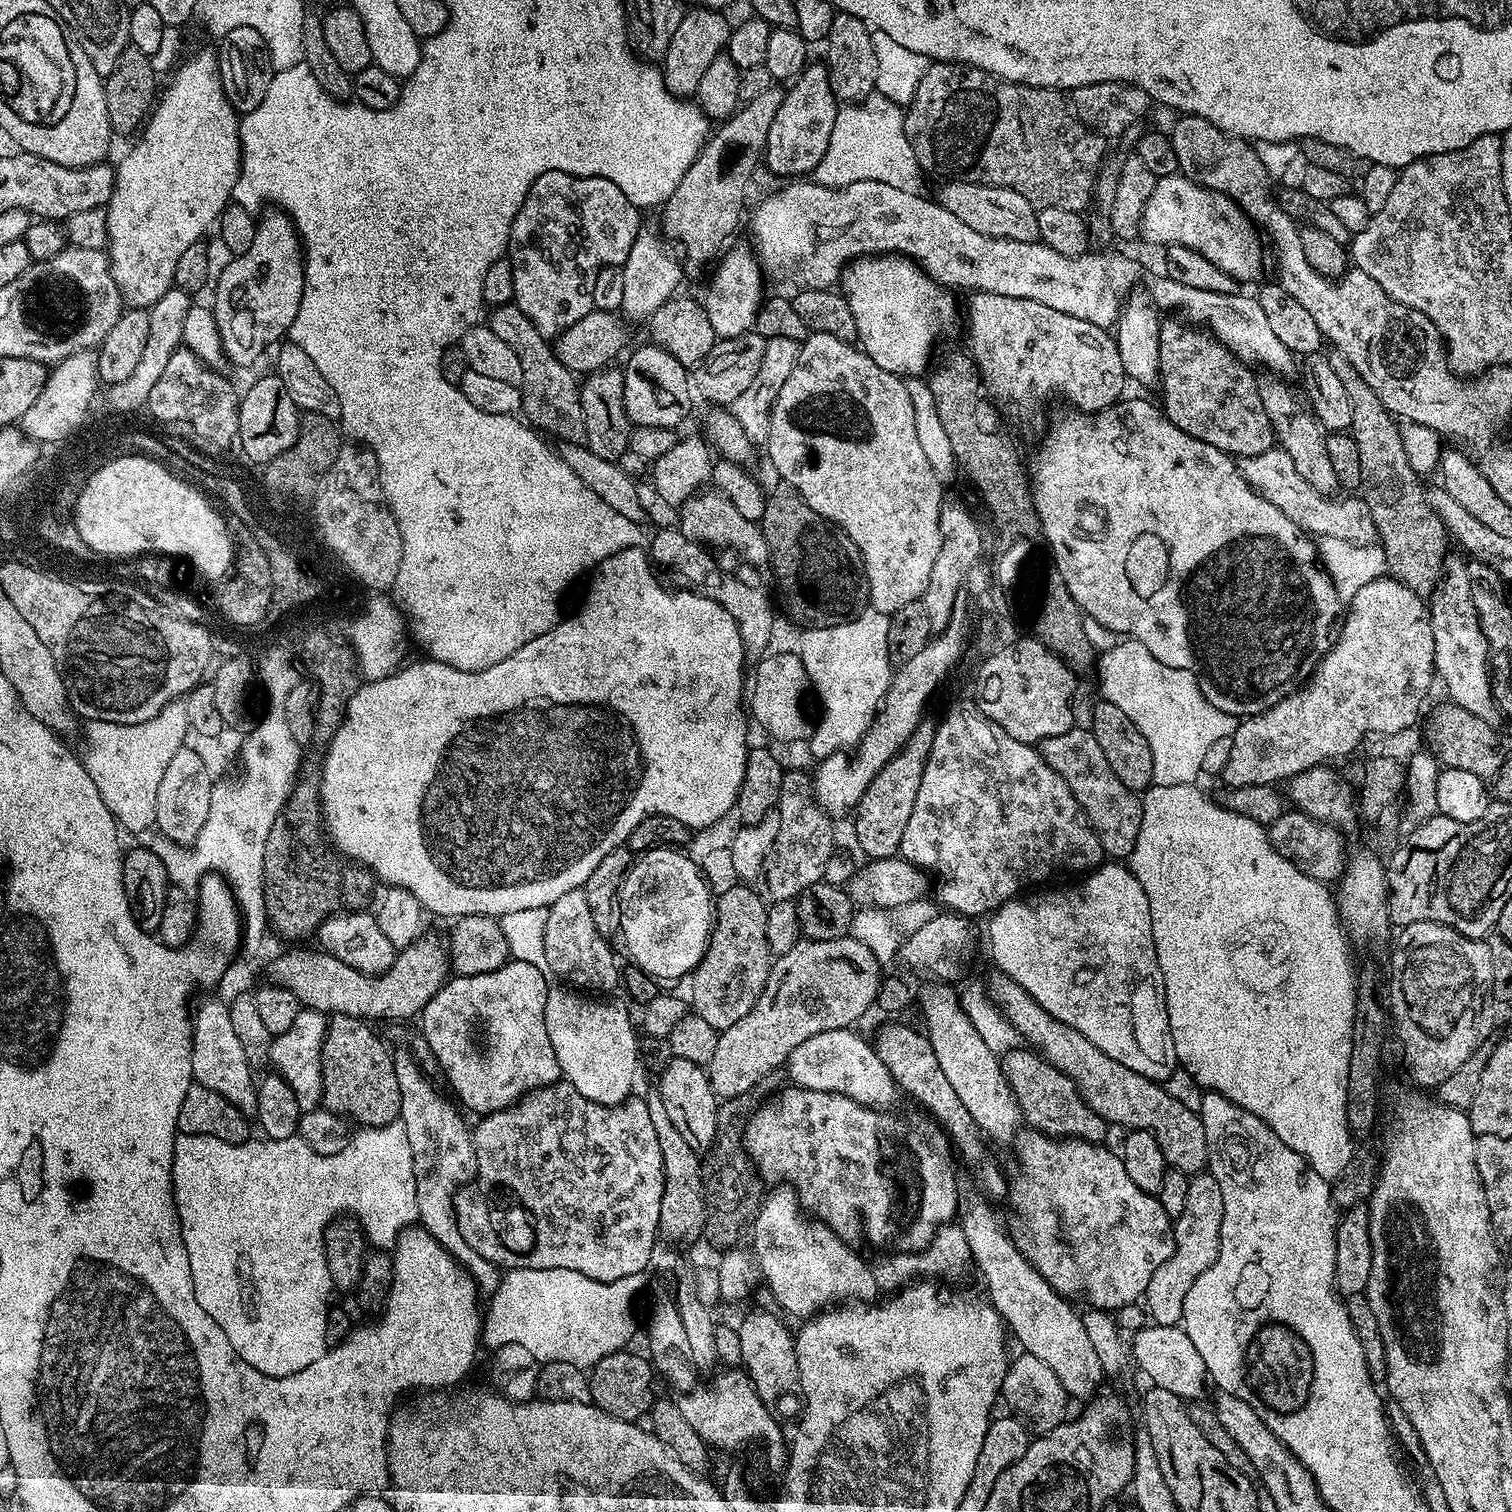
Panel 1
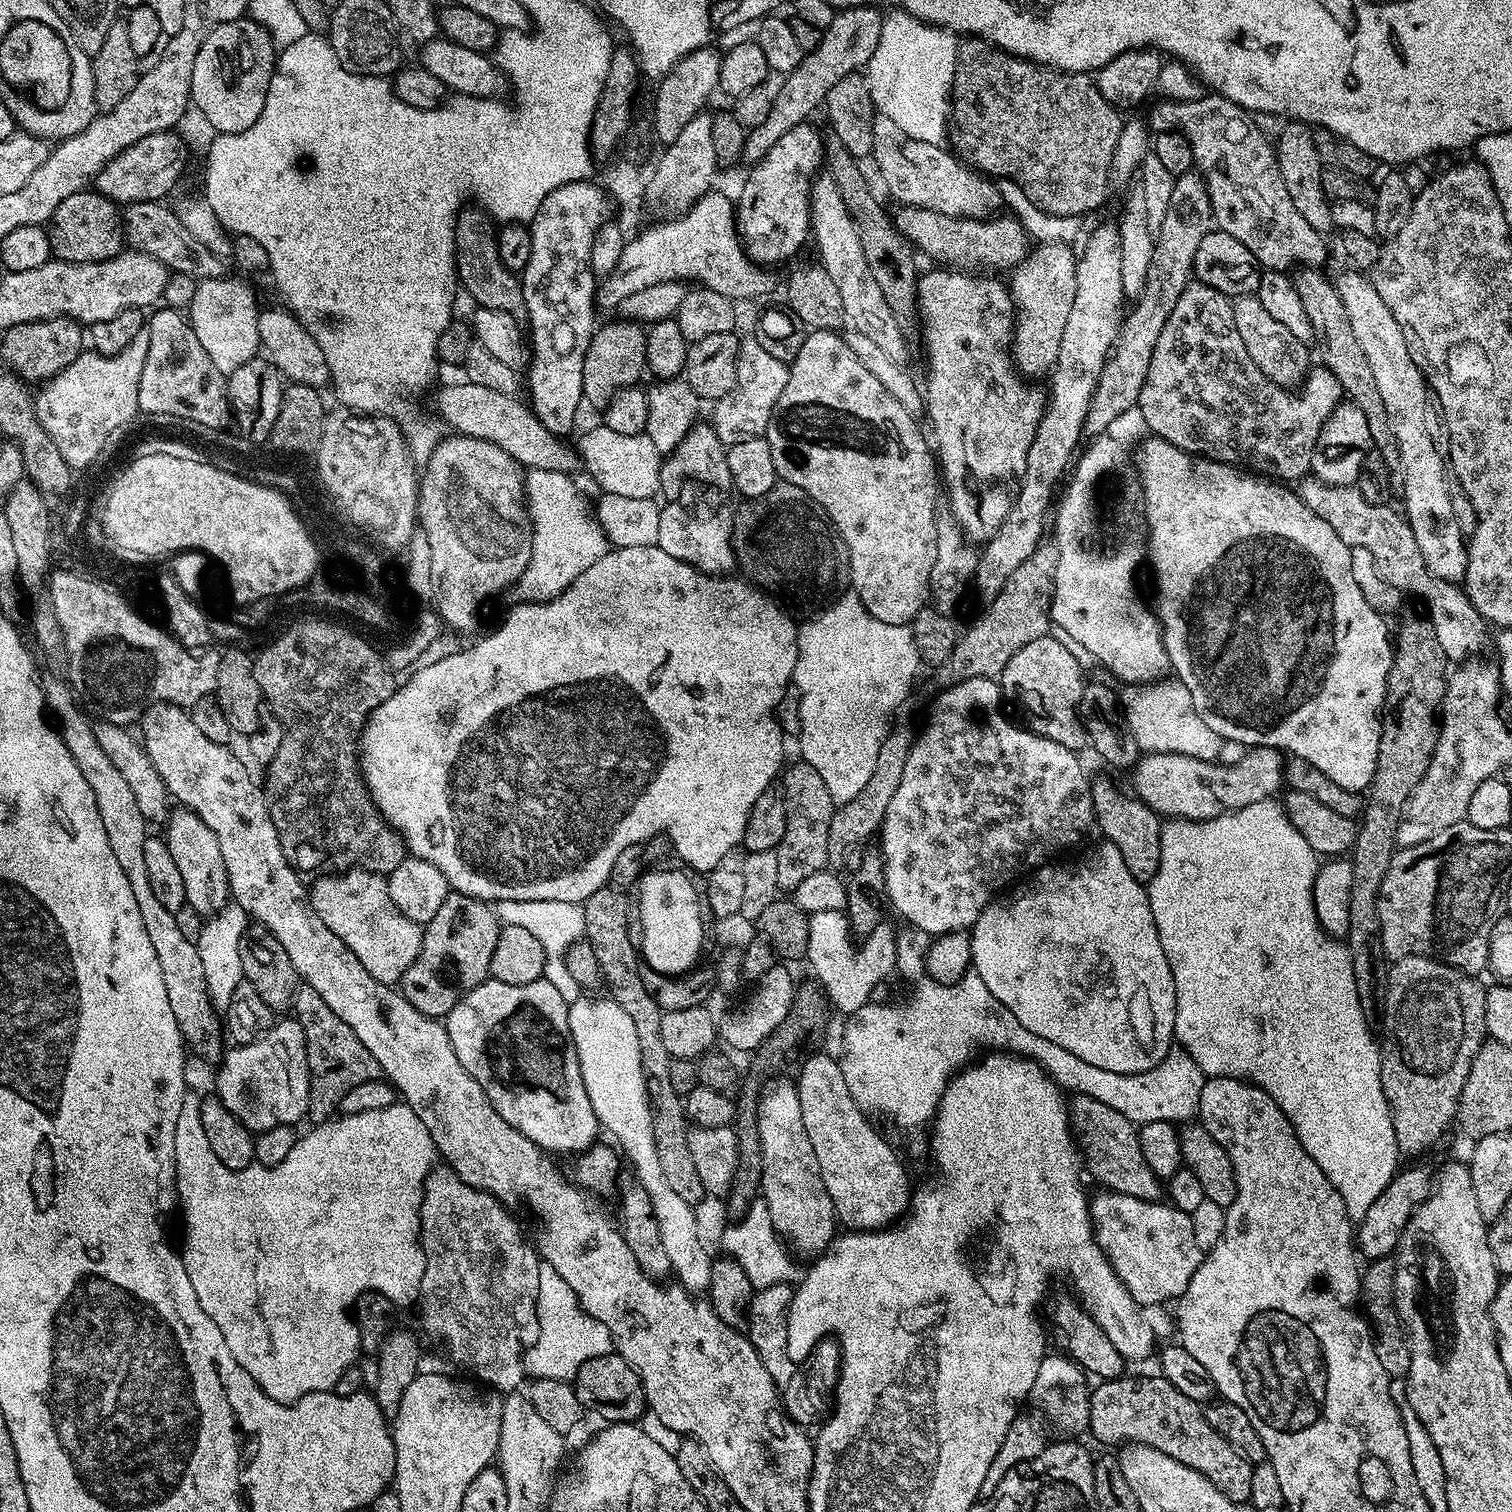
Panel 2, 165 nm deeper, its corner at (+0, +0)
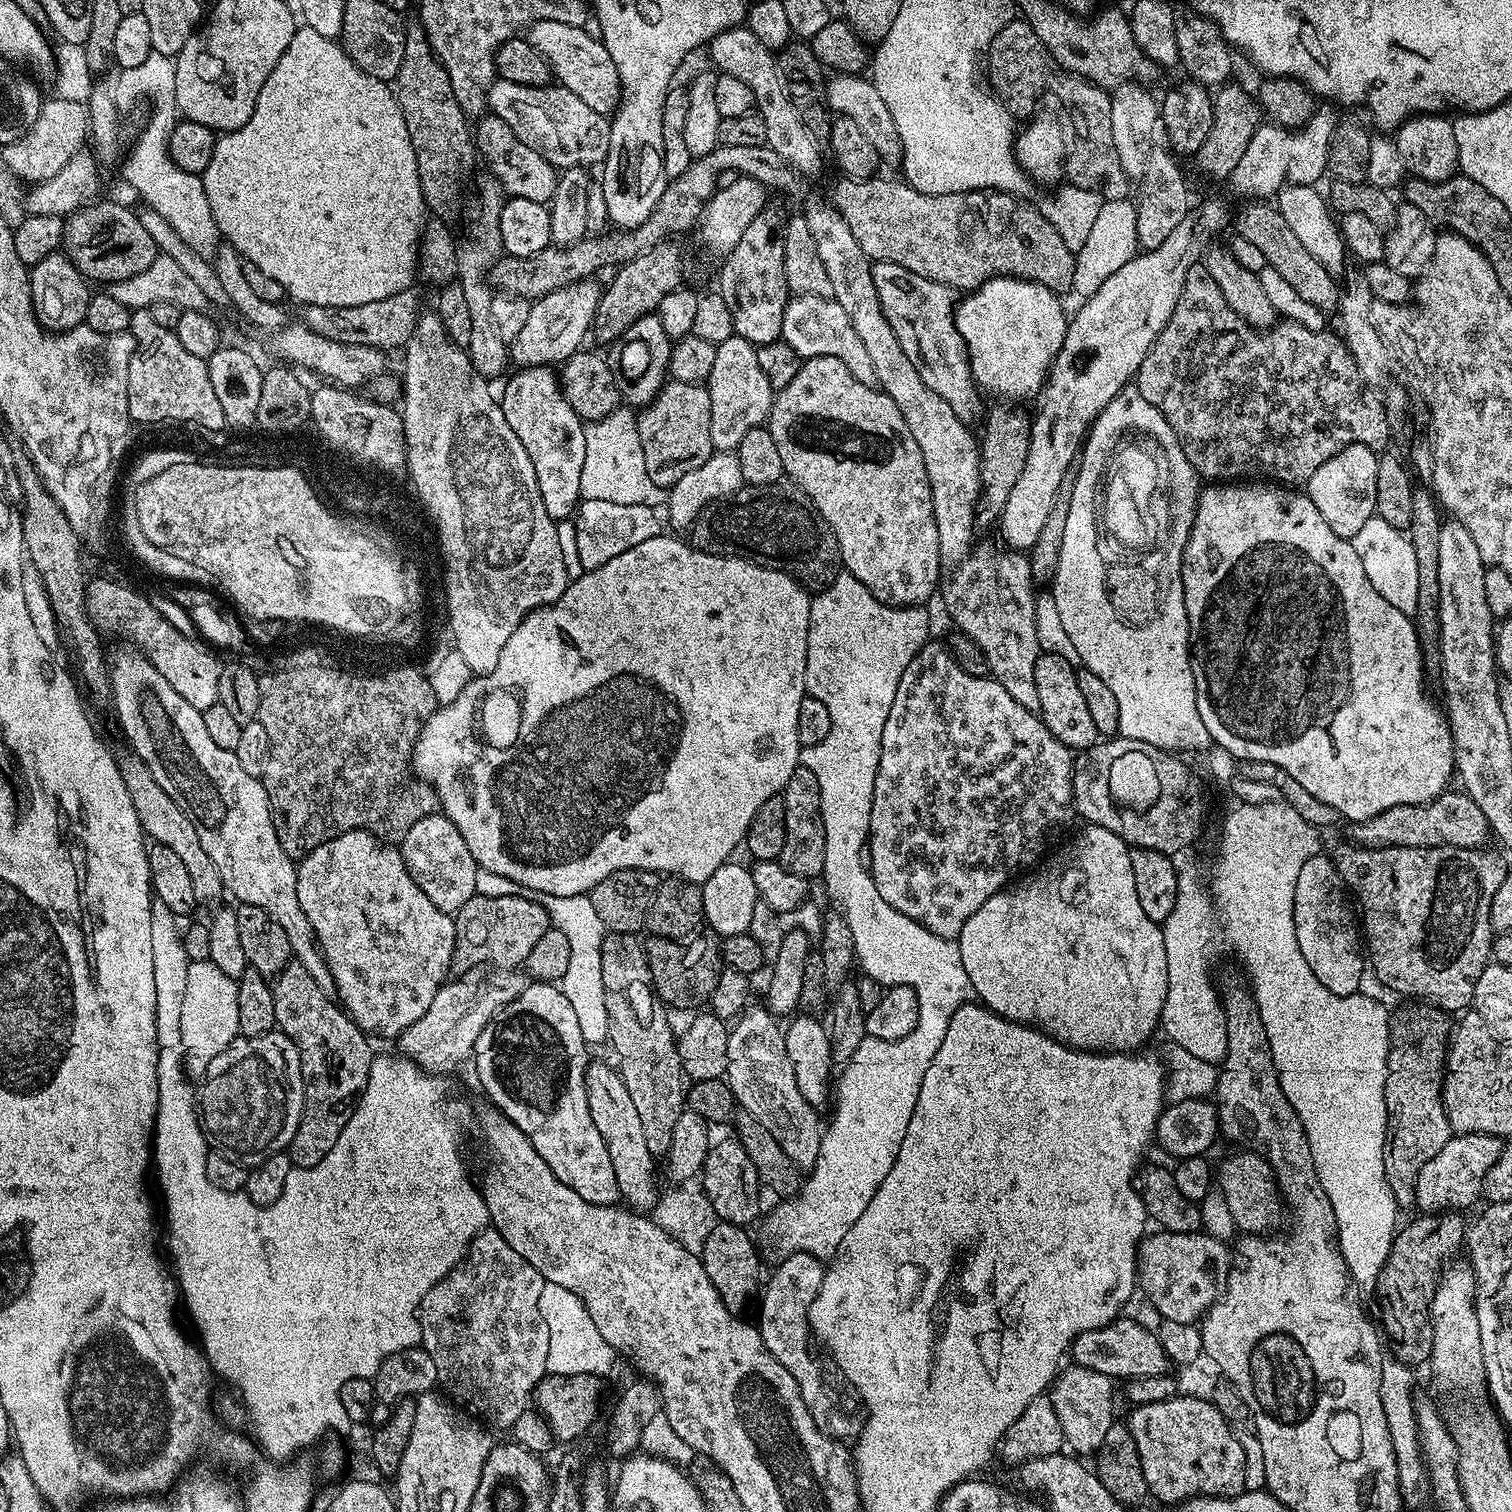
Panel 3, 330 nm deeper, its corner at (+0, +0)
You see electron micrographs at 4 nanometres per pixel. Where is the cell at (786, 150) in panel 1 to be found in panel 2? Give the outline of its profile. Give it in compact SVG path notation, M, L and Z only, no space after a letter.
M805 122L794 126L794 130L786 130L786 134L782 134L782 138L778 138L778 142L774 142L774 146L770 146L770 150L766 155L751 165L752 173L744 180L744 189L740 192L740 200L738 196L738 209L736 211L736 227L740 230L740 238L744 241L744 250L748 253L749 258L755 260L761 266L773 266L772 264L780 264L783 260L788 260L804 243L810 240L810 225L812 223L812 186L821 171L822 165L826 160L826 140L816 128L811 128L811 123Z

